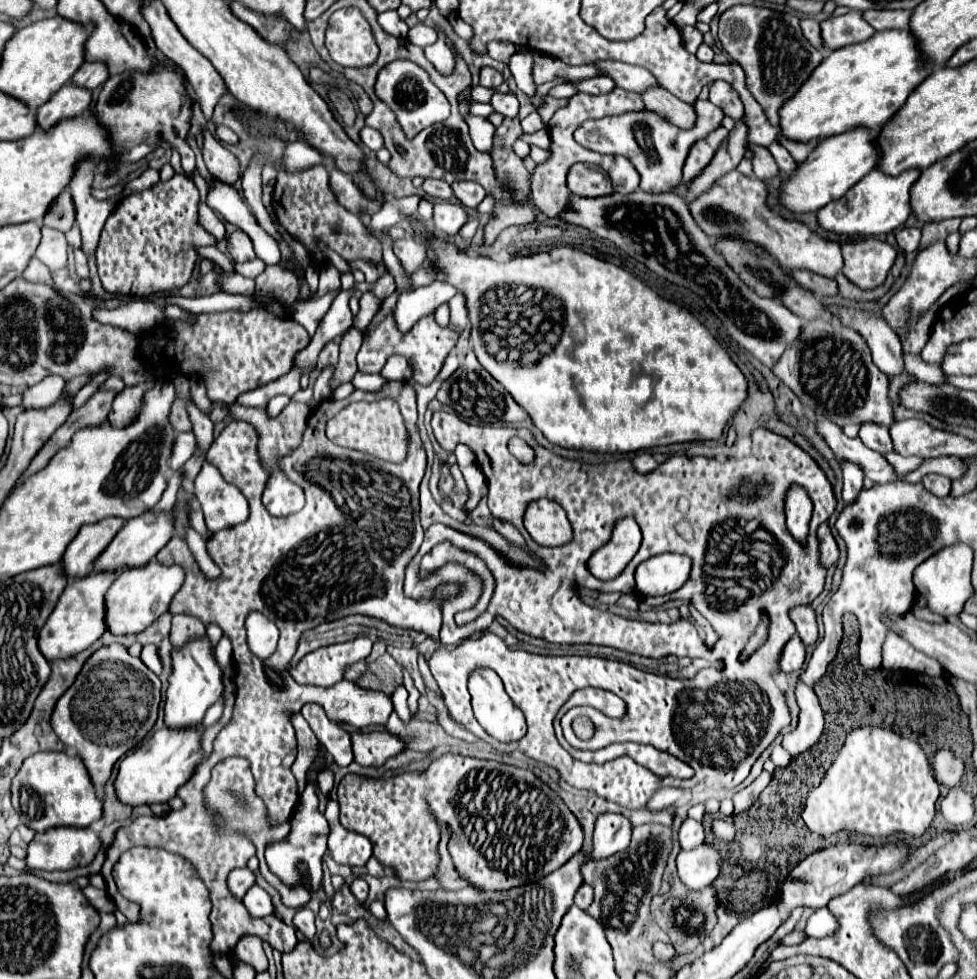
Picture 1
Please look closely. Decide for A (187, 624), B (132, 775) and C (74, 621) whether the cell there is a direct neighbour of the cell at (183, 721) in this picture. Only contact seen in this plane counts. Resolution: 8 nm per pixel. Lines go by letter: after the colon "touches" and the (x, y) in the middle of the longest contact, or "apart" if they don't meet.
A: touches (190, 641)
B: touches (181, 729)
C: apart

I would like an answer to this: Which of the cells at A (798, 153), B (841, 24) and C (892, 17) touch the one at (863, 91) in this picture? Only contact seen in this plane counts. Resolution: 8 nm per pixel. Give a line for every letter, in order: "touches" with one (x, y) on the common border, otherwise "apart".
A: touches (797, 142)
B: touches (852, 43)
C: touches (891, 29)

